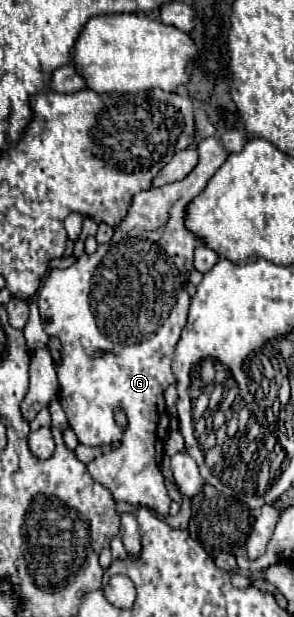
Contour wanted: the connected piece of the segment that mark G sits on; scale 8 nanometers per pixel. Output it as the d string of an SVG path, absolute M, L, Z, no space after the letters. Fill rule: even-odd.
M208 137L208 139L202 139L196 147L198 151L198 165L182 179L182 181L176 181L176 183L168 183L168 185L162 185L158 189L146 189L144 193L136 193L132 197L132 205L126 213L126 217L122 219L122 223L116 227L116 233L112 237L110 243L104 243L104 245L98 245L96 253L88 255L84 253L72 267L68 269L52 269L42 285L42 289L38 291L38 305L40 305L40 317L42 317L42 325L44 325L44 331L52 337L58 337L60 343L62 343L62 357L60 361L56 363L56 373L58 373L58 383L60 383L60 405L68 417L68 423L72 427L72 431L76 433L78 441L82 445L104 445L104 443L120 443L118 447L114 447L110 453L108 453L108 459L94 459L92 463L88 463L88 471L90 475L94 477L94 481L102 483L114 497L114 501L126 501L130 505L142 505L142 507L148 507L152 511L156 511L158 515L166 517L168 515L168 507L170 507L170 497L166 493L166 487L164 487L164 477L160 473L160 461L162 461L162 455L164 455L164 447L160 441L164 441L164 437L168 435L168 415L166 415L166 403L164 403L164 389L168 385L174 383L174 375L172 375L172 369L170 369L170 363L172 363L172 355L174 355L174 349L176 349L176 343L180 339L180 333L186 325L186 315L188 315L188 307L190 307L190 295L186 293L186 285L188 283L188 273L190 273L190 265L192 265L192 259L194 259L194 249L196 249L196 243L198 239L184 227L184 215L186 215L186 207L188 203L202 193L202 189L206 187L208 179L218 171L218 167L226 161L228 153L224 153L224 149L220 149L220 143L216 141L216 137ZM116 287L126 287L126 295L122 297L122 289L118 289L118 297L116 297ZM96 351L104 351L102 357L92 357ZM116 409L122 409L126 413L126 419L128 419L128 425L126 429L120 429L114 421L114 411Z

